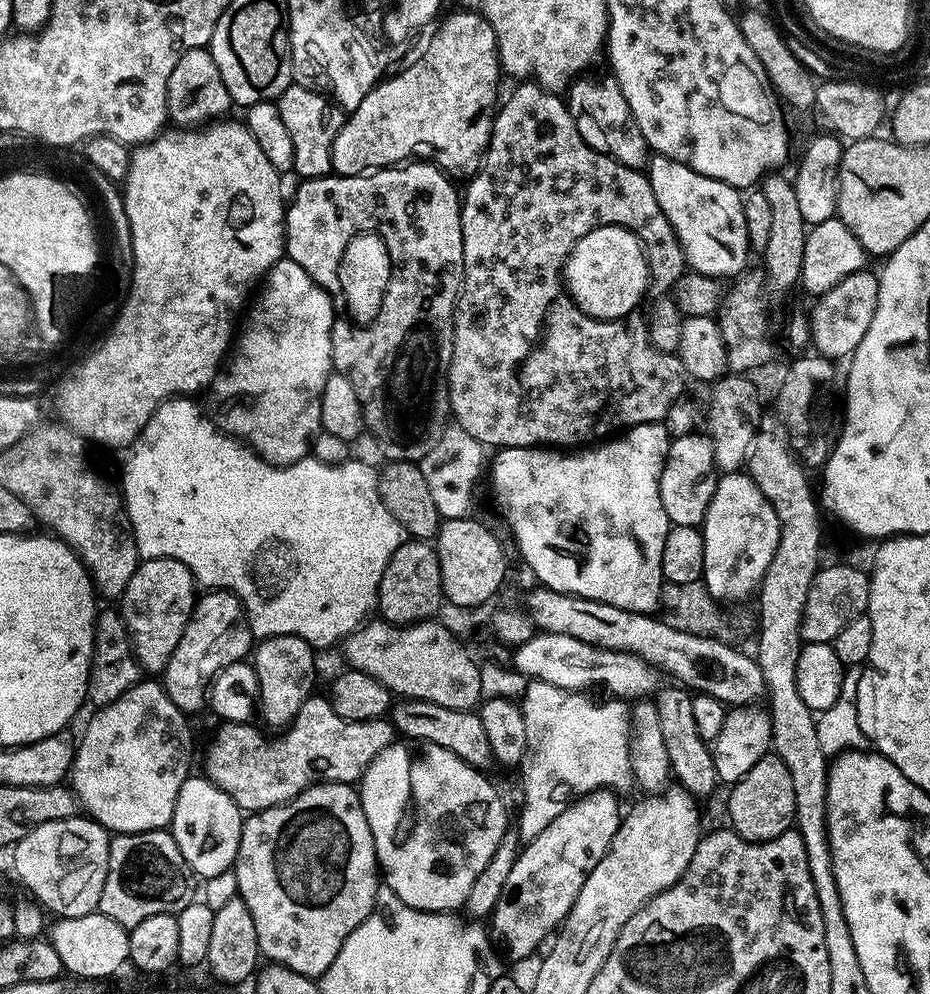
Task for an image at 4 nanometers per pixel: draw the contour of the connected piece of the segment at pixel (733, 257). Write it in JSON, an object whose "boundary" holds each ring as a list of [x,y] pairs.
{"boundary":[[[656,153],[649,157],[646,175],[662,212],[678,234],[685,263],[693,271],[719,280],[739,277],[752,254],[741,191]]]}

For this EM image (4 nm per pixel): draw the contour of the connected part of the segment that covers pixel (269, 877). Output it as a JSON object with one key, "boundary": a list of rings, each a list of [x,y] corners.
{"boundary":[[[317,782],[284,804],[251,813],[242,826],[234,871],[236,891],[242,902],[246,904],[246,908],[250,910],[257,931],[257,946],[261,957],[267,958],[273,964],[281,964],[298,974],[313,978],[323,976],[325,970],[330,966],[330,962],[334,962],[334,958],[338,958],[338,950],[342,950],[344,939],[375,909],[376,893],[382,888],[382,876],[376,863],[376,851],[374,850],[374,838],[370,834],[370,822],[366,822],[366,814],[362,810],[359,791],[350,784]]]}

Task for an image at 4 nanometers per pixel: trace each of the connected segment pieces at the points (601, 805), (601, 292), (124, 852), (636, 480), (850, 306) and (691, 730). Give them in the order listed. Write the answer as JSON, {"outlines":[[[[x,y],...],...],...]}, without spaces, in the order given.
{"outlines":[[[[599,788],[597,792],[573,799],[538,838],[527,841],[517,851],[506,886],[490,917],[490,932],[495,943],[499,947],[501,944],[514,959],[526,959],[570,914],[570,906],[574,906],[582,882],[586,882],[590,870],[602,862],[620,825],[622,807],[616,796],[615,791]]],[[[607,224],[601,228],[590,230],[570,250],[568,261],[564,263],[563,270],[564,287],[572,295],[575,301],[587,316],[593,316],[596,320],[623,320],[637,311],[636,308],[650,292],[650,273],[648,271],[648,257],[644,254],[644,246],[640,237],[635,236],[629,228],[623,228],[617,224]]],[[[171,831],[121,832],[111,837],[106,882],[98,909],[102,914],[131,930],[142,918],[181,912],[197,896],[197,877],[186,858],[182,858],[182,850],[178,850]]],[[[657,422],[655,424],[635,424],[633,428],[627,429],[623,434],[617,435],[615,438],[605,439],[603,442],[597,443],[595,446],[580,446],[575,450],[561,450],[556,446],[537,446],[534,448],[500,448],[497,456],[490,460],[490,472],[492,468],[492,492],[496,495],[496,504],[500,508],[504,508],[504,516],[508,519],[508,528],[512,531],[512,536],[516,539],[516,548],[520,551],[520,556],[524,559],[524,564],[537,576],[539,583],[545,588],[561,592],[562,594],[570,594],[571,596],[581,596],[582,598],[590,598],[594,602],[606,602],[610,606],[618,606],[622,610],[630,610],[631,612],[643,612],[645,614],[655,613],[661,607],[660,588],[666,583],[662,574],[662,546],[666,546],[666,534],[670,527],[670,521],[666,510],[662,506],[662,485],[664,483],[664,474],[668,467],[668,457],[672,450],[673,433],[668,433],[667,423]]],[[[865,270],[862,272],[855,272],[853,276],[850,278],[846,278],[841,284],[838,286],[834,286],[834,290],[826,290],[826,294],[822,294],[815,301],[816,304],[812,308],[812,316],[810,315],[810,332],[814,337],[814,344],[816,340],[816,348],[815,351],[819,353],[821,356],[827,356],[829,358],[837,358],[836,356],[844,356],[844,358],[851,357],[852,353],[855,352],[858,345],[862,342],[862,338],[866,338],[866,330],[870,330],[870,322],[874,318],[874,310],[878,306],[878,290],[880,289],[880,282],[875,271],[871,272],[871,270]]],[[[683,686],[673,687],[661,687],[654,696],[659,729],[662,730],[662,739],[669,754],[671,775],[674,777],[675,783],[686,789],[690,795],[703,798],[718,788],[712,757],[713,749],[702,739],[698,726],[694,722],[694,706],[689,689]]]]}

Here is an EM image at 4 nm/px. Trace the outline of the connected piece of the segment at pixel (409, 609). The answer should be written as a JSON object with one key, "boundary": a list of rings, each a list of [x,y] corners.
{"boundary":[[[415,538],[405,539],[403,544],[394,550],[390,562],[386,562],[386,570],[382,574],[380,589],[376,595],[378,612],[389,624],[414,624],[418,620],[430,620],[437,615],[440,604],[445,603],[444,587],[442,586],[442,570],[438,566],[438,554],[435,547],[427,540]]]}

